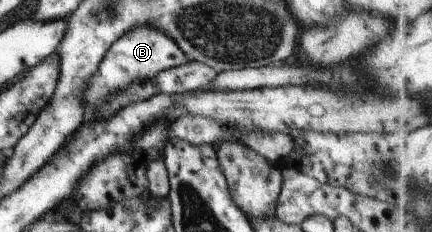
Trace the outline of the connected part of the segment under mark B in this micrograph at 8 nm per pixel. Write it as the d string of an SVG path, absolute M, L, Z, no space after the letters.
M133 25L133 28L125 31L113 44L109 45L107 52L99 61L97 72L90 76L87 90L85 90L85 116L93 114L93 108L101 100L109 100L110 96L133 81L153 79L162 70L179 66L187 62L180 48L163 31L151 25Z

